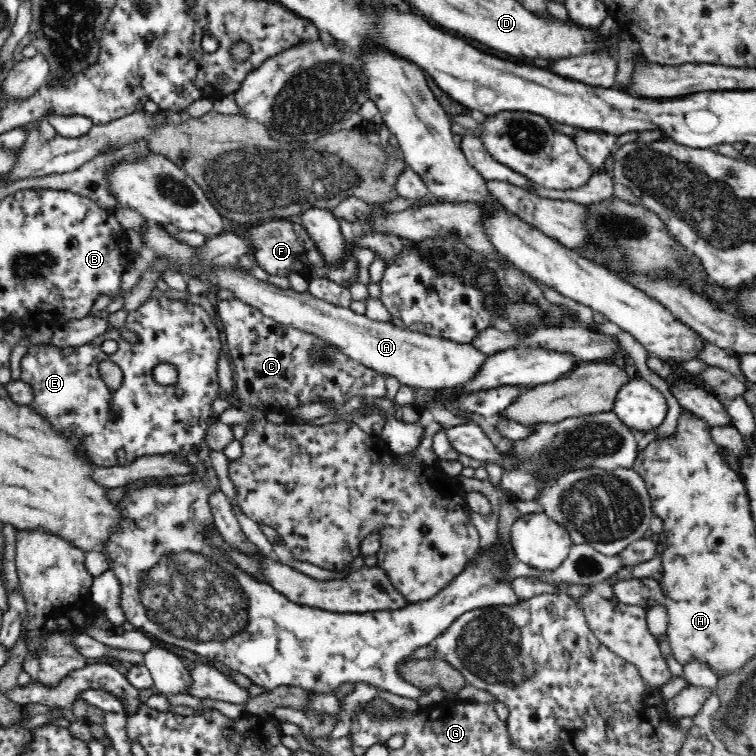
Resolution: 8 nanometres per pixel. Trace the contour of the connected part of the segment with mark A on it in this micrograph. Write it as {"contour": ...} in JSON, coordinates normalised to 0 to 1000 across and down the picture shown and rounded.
{"contour":[[[313,352],[291,358],[284,370],[292,381],[308,384],[315,396],[347,410],[351,418],[415,440],[501,496],[521,499],[532,509],[548,515],[569,517],[612,508],[628,497],[642,476],[640,468],[619,454],[546,439],[513,426],[497,426],[464,409],[433,402],[409,386],[393,388],[386,381],[372,382],[353,372],[344,372]]]}

